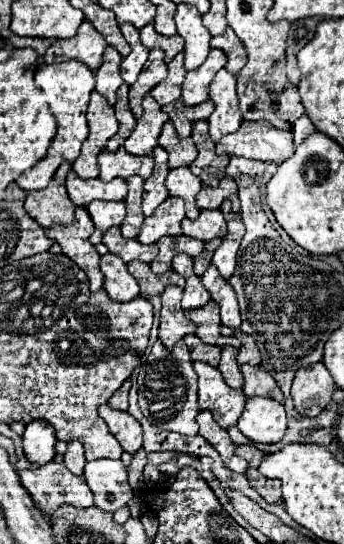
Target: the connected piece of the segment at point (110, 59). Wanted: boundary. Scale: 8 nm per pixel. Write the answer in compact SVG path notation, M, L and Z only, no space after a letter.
M106 47L102 65L94 73L96 75L96 91L102 93L110 105L116 103L116 91L124 83L120 77L120 61L122 61L120 53L114 47Z

